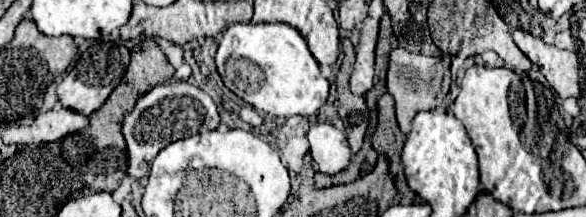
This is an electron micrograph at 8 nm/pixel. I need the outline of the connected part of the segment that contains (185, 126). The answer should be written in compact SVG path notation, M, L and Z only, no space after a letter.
M164 82L138 98L134 110L126 114L122 122L122 136L128 146L128 170L130 178L144 178L150 170L150 162L168 144L194 136L202 130L214 130L218 124L218 112L214 100L200 88L188 82Z

